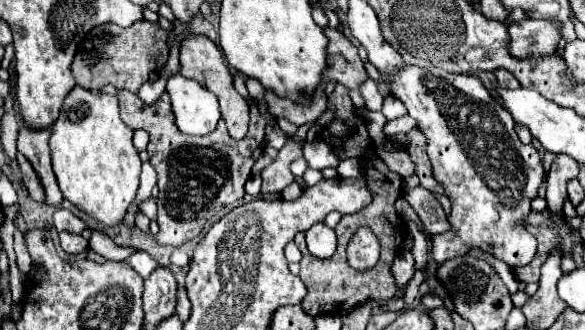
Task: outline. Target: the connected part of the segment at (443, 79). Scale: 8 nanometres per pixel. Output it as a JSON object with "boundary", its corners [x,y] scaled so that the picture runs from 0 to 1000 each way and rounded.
{"boundary":[[[692,200],[672,236],[672,285],[696,321],[699,352],[713,364],[716,394],[726,406],[740,539],[771,606],[771,648],[764,655],[771,691],[737,721],[737,782],[754,800],[774,776],[819,752],[822,764],[863,794],[877,818],[901,806],[918,764],[918,727],[901,703],[894,667],[904,655],[908,612],[918,600],[918,576],[932,552],[935,521],[925,497],[918,448],[911,436],[894,436],[884,418],[877,394],[877,352],[809,224],[768,224],[750,206]]]}

